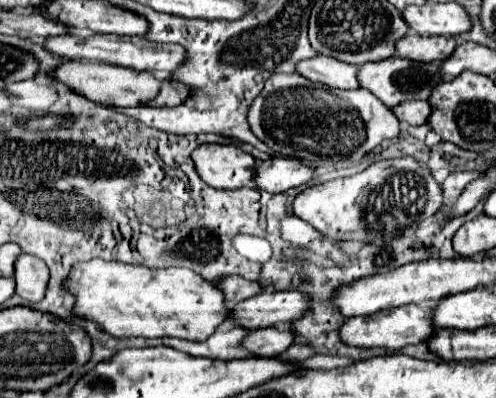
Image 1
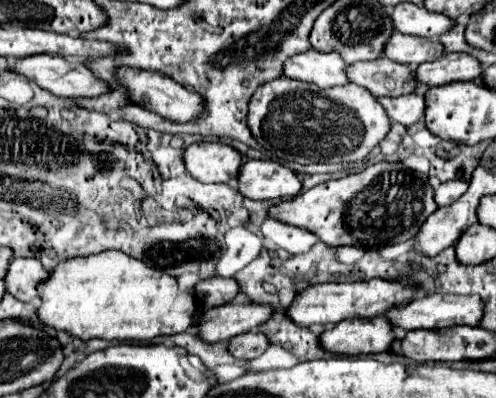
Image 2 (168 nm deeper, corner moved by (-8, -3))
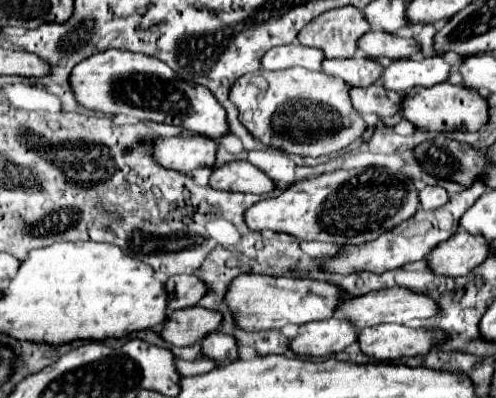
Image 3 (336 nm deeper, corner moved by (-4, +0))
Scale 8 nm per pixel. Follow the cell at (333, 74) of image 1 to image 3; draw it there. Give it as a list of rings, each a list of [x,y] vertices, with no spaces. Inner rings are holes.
[[[292,43],[292,45],[270,49],[264,55],[262,67],[270,69],[270,71],[280,71],[280,69],[290,69],[290,67],[304,67],[310,71],[322,71],[322,61],[324,61],[324,53],[320,53],[320,49]]]

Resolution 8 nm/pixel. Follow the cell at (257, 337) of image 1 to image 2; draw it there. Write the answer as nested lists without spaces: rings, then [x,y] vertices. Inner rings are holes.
[[[246,332],[228,342],[228,350],[234,358],[240,360],[254,360],[258,358],[268,346],[268,338],[262,332]]]

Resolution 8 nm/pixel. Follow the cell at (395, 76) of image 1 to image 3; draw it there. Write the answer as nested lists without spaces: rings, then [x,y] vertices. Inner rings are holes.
[[[350,57],[350,59],[326,59],[322,65],[322,73],[332,77],[340,77],[354,87],[370,87],[380,83],[384,67],[372,57]]]

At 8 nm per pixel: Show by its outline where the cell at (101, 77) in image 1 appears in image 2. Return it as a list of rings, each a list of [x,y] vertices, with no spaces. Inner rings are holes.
[[[36,54],[36,56],[26,56],[18,58],[10,64],[8,68],[14,74],[20,74],[28,78],[30,82],[36,82],[40,88],[60,96],[60,98],[82,98],[82,96],[98,96],[108,90],[106,82],[94,78],[94,74],[78,60],[68,60],[62,56],[52,56],[52,54]]]

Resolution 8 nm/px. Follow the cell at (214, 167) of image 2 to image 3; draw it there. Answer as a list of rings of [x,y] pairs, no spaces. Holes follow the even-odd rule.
[[[178,135],[156,141],[156,161],[166,169],[192,173],[202,167],[214,167],[218,145],[204,135]]]

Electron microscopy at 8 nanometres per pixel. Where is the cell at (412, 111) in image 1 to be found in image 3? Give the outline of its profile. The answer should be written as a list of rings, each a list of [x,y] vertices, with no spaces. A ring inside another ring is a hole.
[[[370,85],[370,87],[354,87],[350,91],[352,103],[356,105],[356,111],[362,115],[378,115],[380,119],[392,117],[402,111],[402,101],[404,95],[384,89],[380,85]]]

